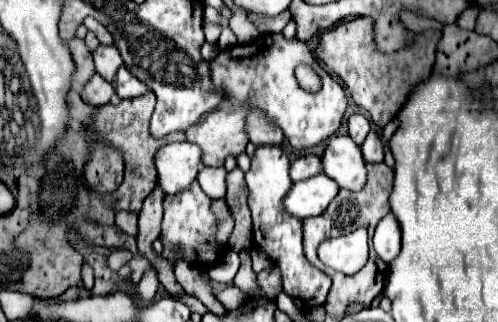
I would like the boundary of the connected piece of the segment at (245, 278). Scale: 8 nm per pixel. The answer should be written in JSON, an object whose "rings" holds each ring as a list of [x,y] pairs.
{"rings":[[[239,253],[240,268],[233,280],[233,284],[239,287],[248,296],[261,298],[261,291],[257,285],[256,274],[252,269],[251,257],[246,253]]]}

